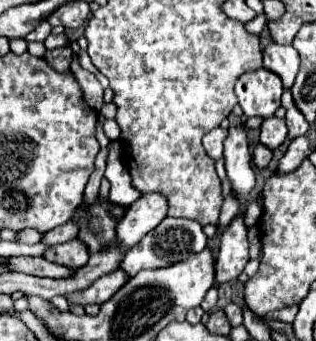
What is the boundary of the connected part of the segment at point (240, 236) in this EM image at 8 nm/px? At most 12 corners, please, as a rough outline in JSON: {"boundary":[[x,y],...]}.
{"boundary":[[236,215],[222,233],[216,285],[248,263],[248,229]]}

